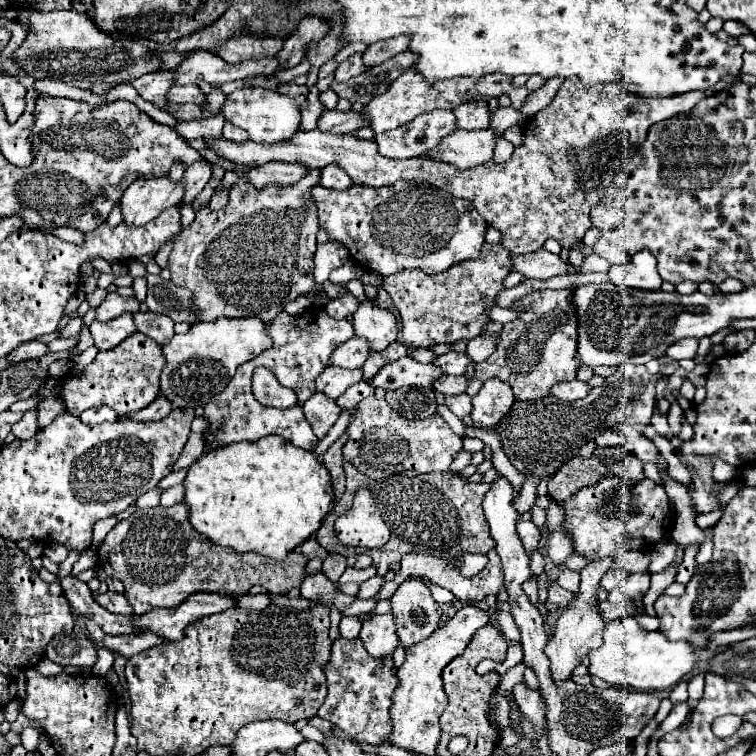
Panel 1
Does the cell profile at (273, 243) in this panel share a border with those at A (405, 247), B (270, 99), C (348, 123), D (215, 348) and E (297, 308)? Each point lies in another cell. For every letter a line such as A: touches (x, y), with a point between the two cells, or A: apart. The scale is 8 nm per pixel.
A: touches (315, 205)
B: apart
C: apart
D: touches (236, 317)
E: touches (294, 300)

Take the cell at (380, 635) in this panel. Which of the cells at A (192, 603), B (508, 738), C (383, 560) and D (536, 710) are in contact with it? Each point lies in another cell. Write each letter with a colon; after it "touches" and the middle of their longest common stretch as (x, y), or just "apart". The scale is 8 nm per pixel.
A: apart
B: apart
C: apart
D: apart

